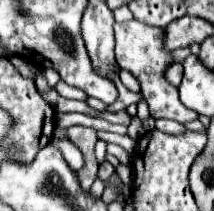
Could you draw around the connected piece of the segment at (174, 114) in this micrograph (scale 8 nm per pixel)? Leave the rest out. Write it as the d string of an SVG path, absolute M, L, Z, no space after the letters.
M136 20L122 22L114 26L116 32L116 62L120 68L134 74L134 78L140 82L140 92L150 102L150 116L152 118L168 118L176 122L192 122L198 118L198 114L190 108L186 108L178 98L178 88L172 86L166 80L166 70L172 64L172 52L164 48L164 28L154 28Z

